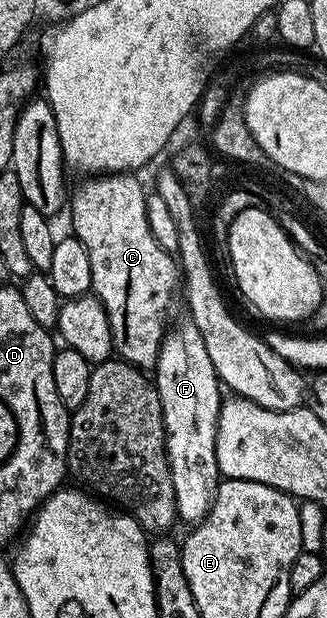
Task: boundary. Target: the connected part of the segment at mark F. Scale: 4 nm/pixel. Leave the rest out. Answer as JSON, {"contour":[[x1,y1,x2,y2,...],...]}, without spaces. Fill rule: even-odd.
{"contour":[[192,321,184,322,174,322,166,330,165,339,161,343,161,352,157,354,155,386,163,409,165,448,171,469,171,485,175,485,177,517,182,524,185,522,189,523,188,525,196,525,211,509,218,482,222,478,215,457,215,437,217,422,221,416,223,384,217,378,215,365,211,365,211,357,207,357,207,345,203,345,203,337,199,337,199,329,195,329]]}

